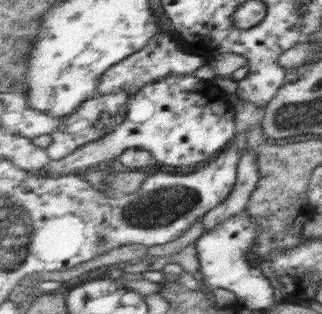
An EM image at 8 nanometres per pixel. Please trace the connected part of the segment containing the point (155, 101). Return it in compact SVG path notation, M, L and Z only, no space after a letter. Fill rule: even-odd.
M190 74L170 75L146 85L138 93L130 95L126 109L126 119L115 129L63 159L52 160L40 175L57 177L80 173L98 167L104 161L118 159L122 153L133 148L150 151L161 164L195 167L217 158L236 134L236 110L227 100L227 94L211 80L202 80Z

